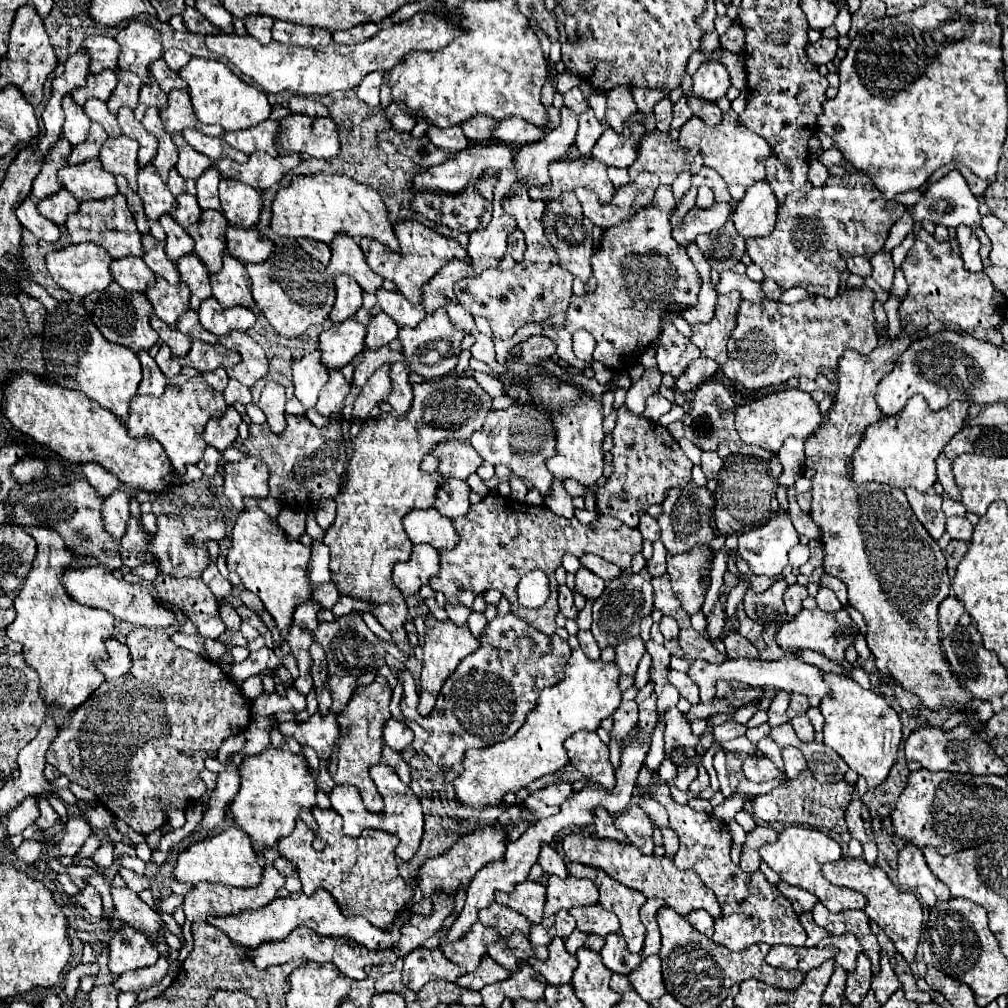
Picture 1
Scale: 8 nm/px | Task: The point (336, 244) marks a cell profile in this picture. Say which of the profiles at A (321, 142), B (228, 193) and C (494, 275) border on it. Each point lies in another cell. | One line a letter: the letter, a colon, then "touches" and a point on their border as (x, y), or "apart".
A: apart
B: apart
C: apart

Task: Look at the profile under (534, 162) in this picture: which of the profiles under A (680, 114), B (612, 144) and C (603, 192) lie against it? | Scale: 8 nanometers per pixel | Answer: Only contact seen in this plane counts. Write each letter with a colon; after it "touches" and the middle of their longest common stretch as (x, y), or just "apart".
A: apart
B: apart
C: touches (548, 172)

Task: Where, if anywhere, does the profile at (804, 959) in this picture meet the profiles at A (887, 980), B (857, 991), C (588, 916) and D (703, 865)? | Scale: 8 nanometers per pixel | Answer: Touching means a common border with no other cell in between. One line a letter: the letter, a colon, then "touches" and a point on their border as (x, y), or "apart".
A: apart
B: apart
C: apart
D: touches (788, 946)

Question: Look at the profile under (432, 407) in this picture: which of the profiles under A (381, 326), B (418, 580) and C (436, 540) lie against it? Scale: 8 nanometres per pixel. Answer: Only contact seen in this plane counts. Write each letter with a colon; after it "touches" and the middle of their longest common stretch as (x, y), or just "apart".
A: apart
B: touches (391, 573)
C: touches (403, 525)

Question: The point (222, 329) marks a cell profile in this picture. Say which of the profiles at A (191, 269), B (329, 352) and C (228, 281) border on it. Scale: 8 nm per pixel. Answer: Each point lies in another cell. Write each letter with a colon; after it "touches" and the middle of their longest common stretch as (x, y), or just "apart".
A: touches (202, 302)
B: apart
C: touches (232, 305)

